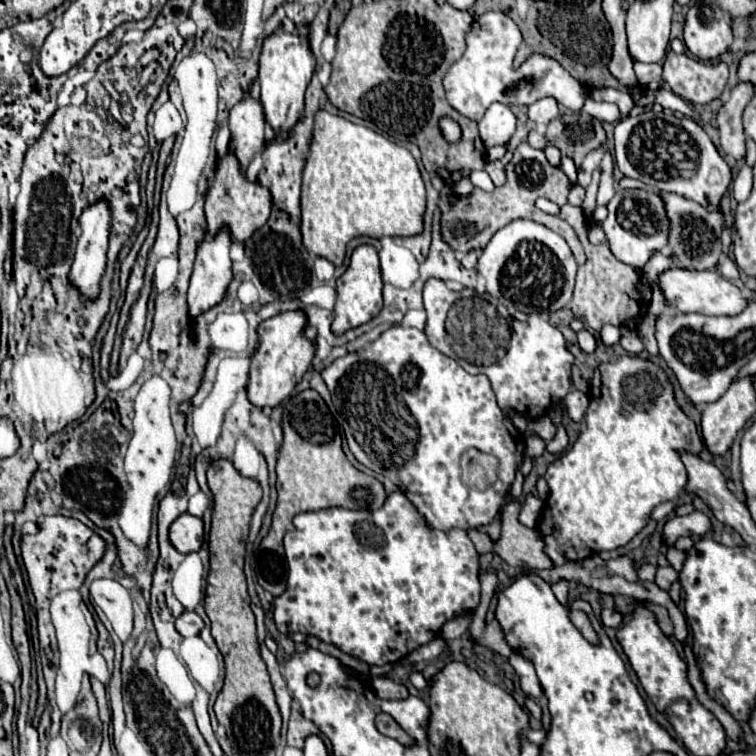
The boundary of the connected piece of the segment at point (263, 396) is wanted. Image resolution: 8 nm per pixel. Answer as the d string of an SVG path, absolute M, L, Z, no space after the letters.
M285 311L271 319L265 319L257 327L259 347L251 357L251 373L247 395L257 407L274 408L285 400L301 381L303 373L309 369L315 357L315 341L305 337L307 315L303 311Z

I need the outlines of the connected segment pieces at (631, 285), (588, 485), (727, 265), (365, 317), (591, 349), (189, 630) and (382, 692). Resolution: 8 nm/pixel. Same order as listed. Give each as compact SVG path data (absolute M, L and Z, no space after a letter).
M567 203L561 207L559 217L575 229L579 241L583 243L585 255L587 255L587 263L581 265L577 271L577 283L575 283L575 291L573 291L573 299L571 299L571 311L575 313L575 317L585 321L595 333L599 333L605 323L621 327L625 319L637 317L643 311L643 303L641 303L643 297L635 289L635 285L639 281L639 273L633 267L617 261L617 257L609 251L607 245L591 245L589 243L587 221L585 221L581 207L573 207Z
M623 355L615 363L599 365L589 387L589 407L579 439L561 455L561 459L551 463L545 473L551 495L545 503L537 531L541 533L547 545L545 551L555 565L561 565L561 559L581 561L599 551L627 545L645 527L653 507L665 501L675 501L685 493L687 471L681 455L699 455L705 447L697 425L677 405L673 385L659 363L637 355Z
M723 259L723 261L721 261L719 271L721 271L721 275L727 277L727 279L739 279L739 269L737 269L737 265L735 265L733 261L729 261L729 259Z
M373 245L355 247L347 271L337 279L335 319L333 319L333 325L331 325L333 333L341 335L347 329L359 327L359 325L371 321L373 317L377 317L381 307L383 307L381 289L383 289L383 279L381 279L381 267L379 267L379 261L377 261L377 249Z
M583 329L583 331L579 331L577 333L577 339L579 339L579 347L585 351L585 353L595 353L597 351L597 345L599 345L599 341L597 341L597 337L593 335L593 333L589 333L587 329Z
M183 611L177 621L175 621L175 627L177 631L183 635L183 637L193 637L193 635L199 635L199 631L203 629L203 619L195 613L195 611Z
M385 677L373 679L373 689L375 689L377 697L389 699L389 701L401 701L401 699L407 699L407 697L409 697L405 685L395 683L395 681L391 681L391 679L385 679Z

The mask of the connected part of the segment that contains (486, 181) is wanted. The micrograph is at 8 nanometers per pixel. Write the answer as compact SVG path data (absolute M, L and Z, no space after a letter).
M473 171L473 173L469 175L469 179L471 179L471 183L473 183L475 187L479 187L479 189L483 189L483 191L493 191L493 189L495 189L495 185L493 185L491 177L487 175L487 171Z

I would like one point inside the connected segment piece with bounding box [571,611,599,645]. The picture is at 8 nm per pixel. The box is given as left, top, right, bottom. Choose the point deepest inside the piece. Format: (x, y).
(581, 620)

